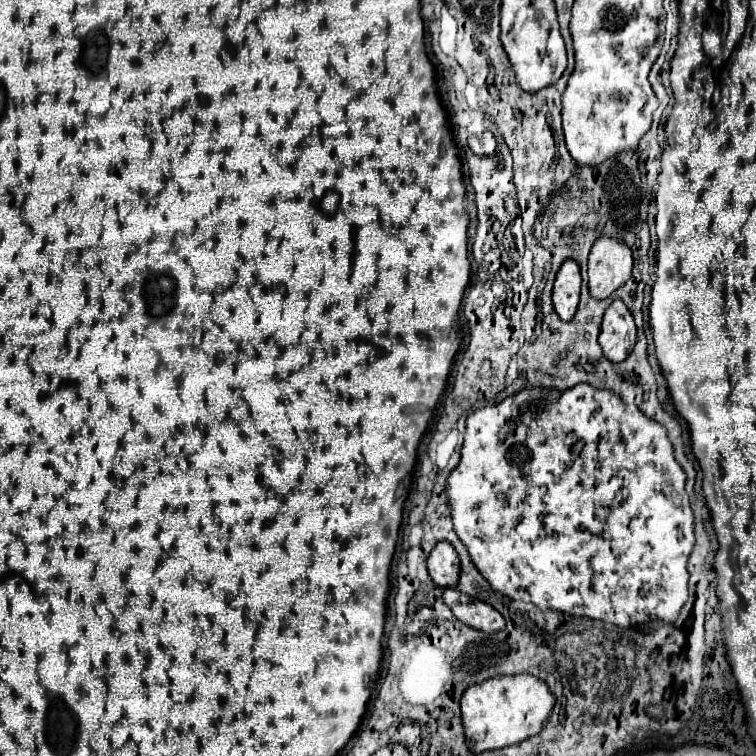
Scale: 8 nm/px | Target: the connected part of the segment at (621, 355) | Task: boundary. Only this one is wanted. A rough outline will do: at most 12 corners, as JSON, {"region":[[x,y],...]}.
{"region":[[622,300],[606,310],[598,342],[610,362],[636,346],[636,324]]}

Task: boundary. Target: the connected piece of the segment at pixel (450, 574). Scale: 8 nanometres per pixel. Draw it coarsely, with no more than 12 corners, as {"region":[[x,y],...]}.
{"region":[[448,542],[428,556],[432,582],[446,590],[458,586],[460,560]]}

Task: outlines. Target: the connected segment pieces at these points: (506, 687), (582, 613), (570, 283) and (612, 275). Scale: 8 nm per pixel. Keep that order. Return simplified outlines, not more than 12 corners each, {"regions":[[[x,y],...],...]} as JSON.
{"regions":[[[532,674],[490,678],[460,702],[470,752],[536,736],[556,700]],[[608,390],[470,414],[452,524],[498,596],[674,624],[694,514]],[[566,260],[554,282],[552,302],[572,320],[580,296],[580,268]],[[598,238],[588,256],[588,288],[608,298],[632,276],[632,252]]]}

